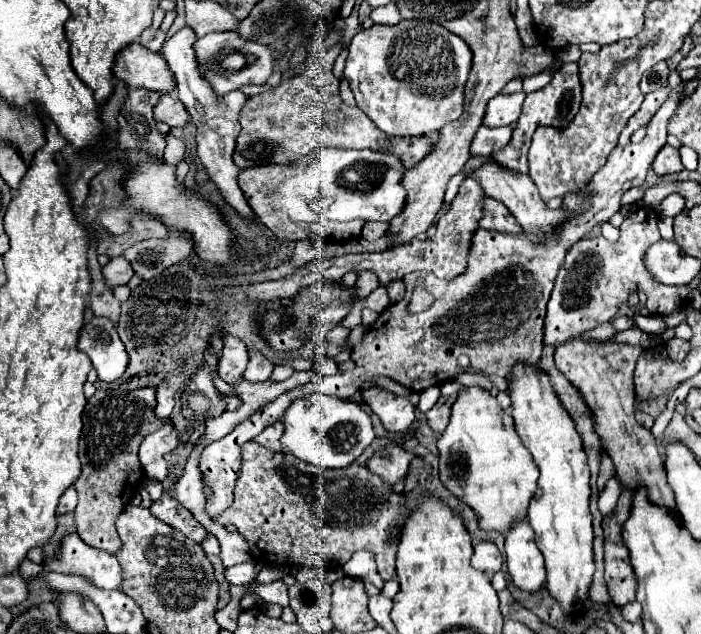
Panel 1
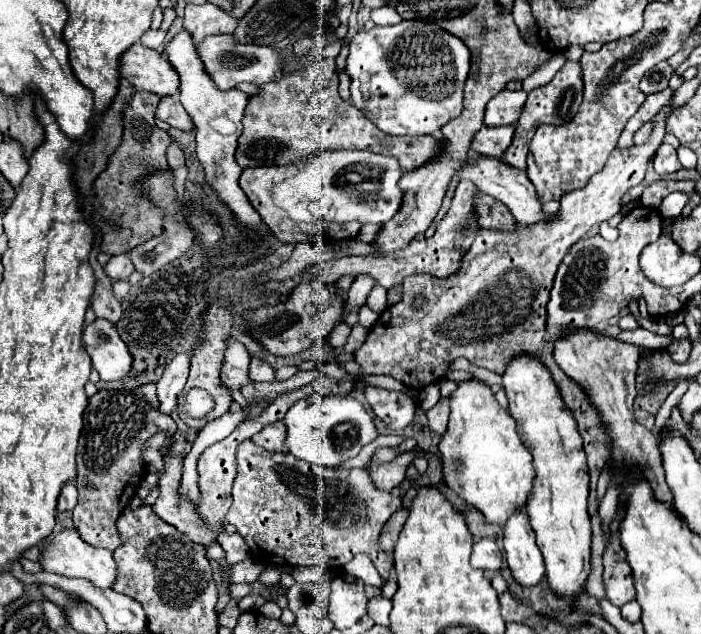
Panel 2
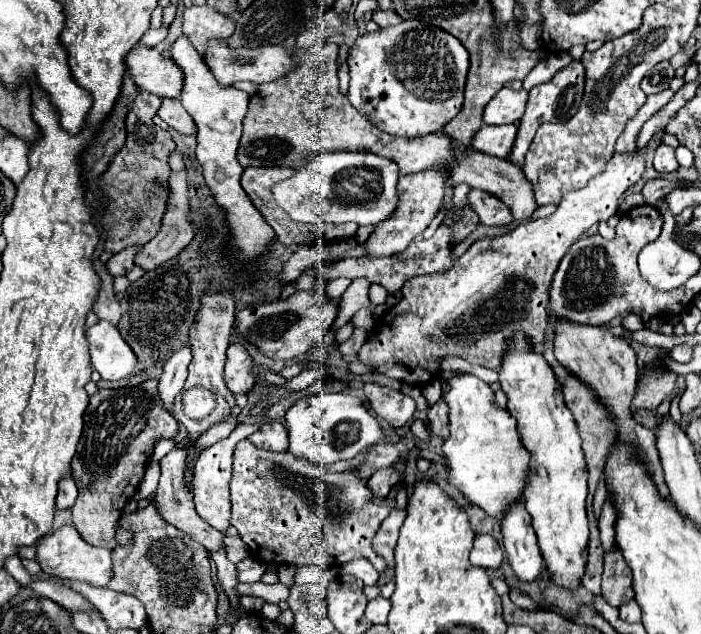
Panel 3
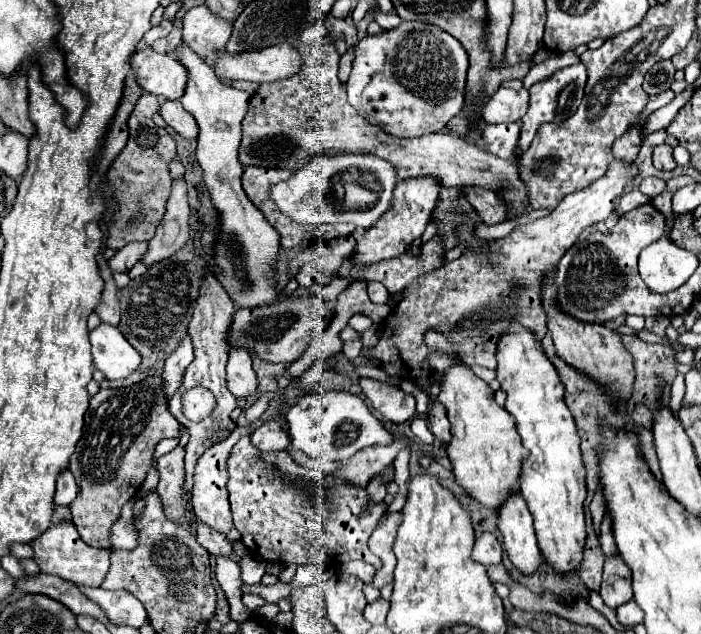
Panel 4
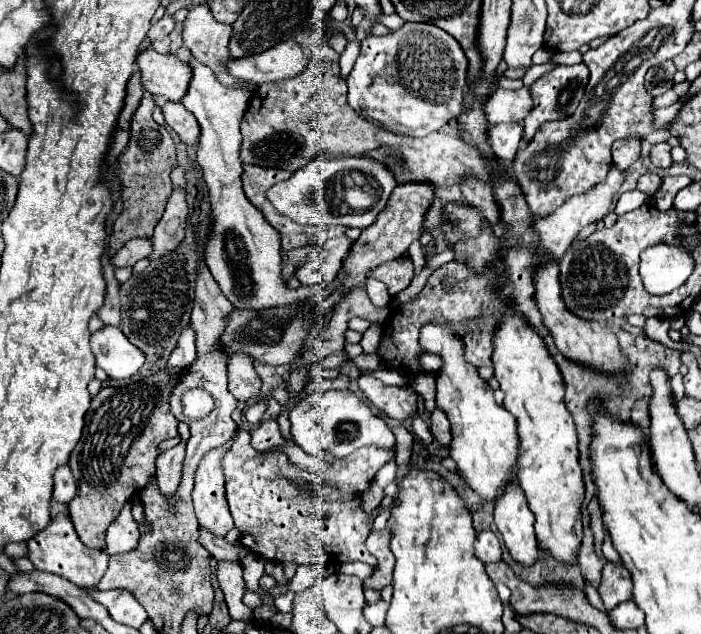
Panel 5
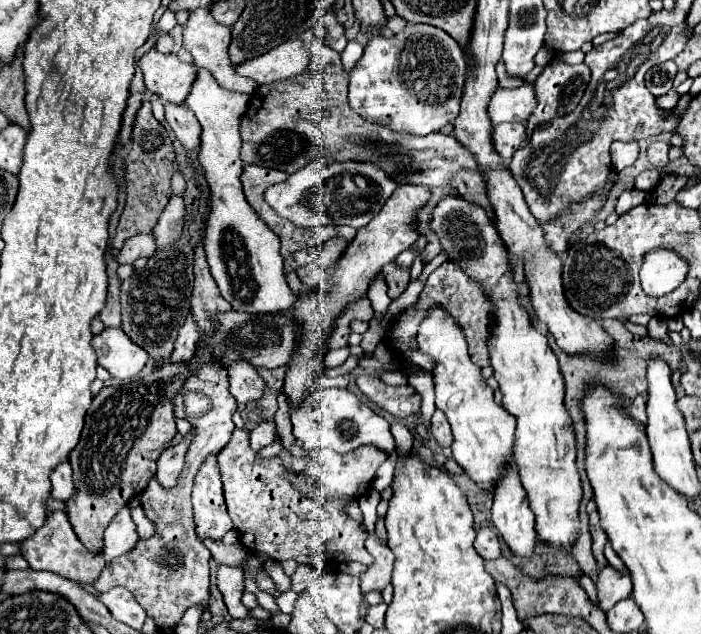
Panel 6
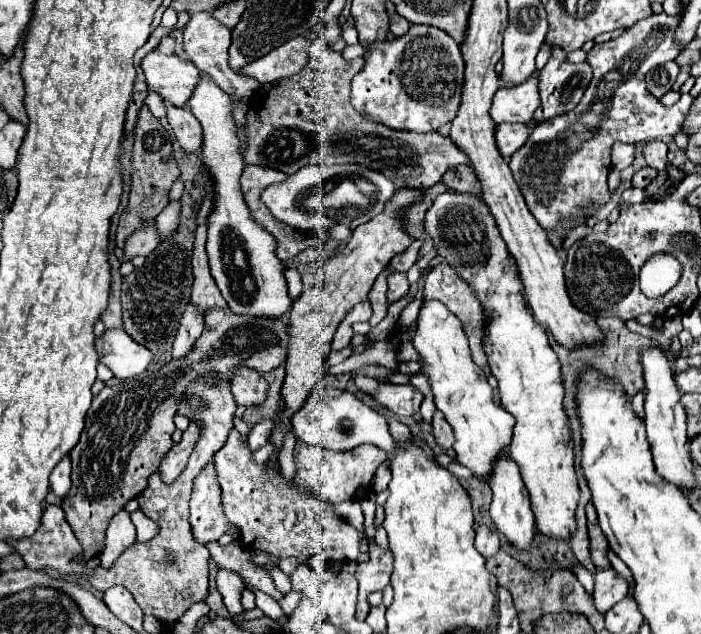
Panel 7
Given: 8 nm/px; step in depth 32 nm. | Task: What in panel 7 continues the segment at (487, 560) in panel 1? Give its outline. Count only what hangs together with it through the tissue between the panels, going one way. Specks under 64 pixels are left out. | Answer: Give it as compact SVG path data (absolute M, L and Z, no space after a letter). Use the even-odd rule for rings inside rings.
M480 524L476 528L476 550L484 558L490 558L500 550L500 540L498 540L498 534L494 532L494 528L490 528L486 524Z

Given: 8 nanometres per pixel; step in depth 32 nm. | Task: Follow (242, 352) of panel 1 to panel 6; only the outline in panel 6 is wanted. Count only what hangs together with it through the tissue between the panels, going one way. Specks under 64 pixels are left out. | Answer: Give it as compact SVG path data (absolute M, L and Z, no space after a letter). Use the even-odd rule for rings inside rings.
M246 360L234 362L228 368L228 376L230 376L230 394L236 398L238 404L252 404L262 400L266 382L256 372L256 368L252 368Z

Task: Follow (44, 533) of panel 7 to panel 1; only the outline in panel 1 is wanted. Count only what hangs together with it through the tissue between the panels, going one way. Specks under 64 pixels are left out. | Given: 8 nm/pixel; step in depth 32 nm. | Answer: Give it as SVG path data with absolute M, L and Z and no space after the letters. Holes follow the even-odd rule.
M76 532L60 538L54 556L44 558L44 566L50 572L90 578L98 588L104 590L118 590L122 580L118 560L110 552L84 544Z

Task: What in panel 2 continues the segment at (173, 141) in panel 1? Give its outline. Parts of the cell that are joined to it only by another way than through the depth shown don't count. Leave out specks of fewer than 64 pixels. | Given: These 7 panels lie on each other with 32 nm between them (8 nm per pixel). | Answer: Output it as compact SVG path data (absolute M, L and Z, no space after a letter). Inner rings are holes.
M172 144L172 150L168 150L168 164L172 170L180 168L184 164L184 152L178 148L178 144Z

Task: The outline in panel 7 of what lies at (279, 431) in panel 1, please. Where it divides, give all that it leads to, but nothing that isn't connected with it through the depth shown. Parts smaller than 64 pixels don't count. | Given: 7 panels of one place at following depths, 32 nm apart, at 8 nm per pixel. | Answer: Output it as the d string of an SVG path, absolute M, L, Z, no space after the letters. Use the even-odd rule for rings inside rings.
M262 420L262 422L254 424L254 428L250 430L250 444L248 444L248 448L250 448L252 452L254 452L254 450L258 450L260 446L268 444L272 426L274 426L274 424L272 424L272 420Z

